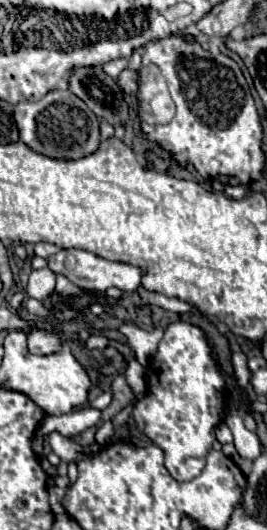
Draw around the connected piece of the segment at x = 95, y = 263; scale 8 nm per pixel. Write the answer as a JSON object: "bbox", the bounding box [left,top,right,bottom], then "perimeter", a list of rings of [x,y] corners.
{"bbox":[47,248,145,292],"perimeter":[[[75,248],[61,250],[61,252],[53,254],[53,256],[49,256],[47,262],[49,262],[49,268],[55,274],[63,274],[75,286],[85,288],[85,290],[93,290],[93,292],[105,292],[111,286],[117,286],[117,288],[121,288],[125,292],[135,292],[141,286],[141,278],[145,276],[143,268],[137,268],[137,266],[125,264],[125,262],[111,262],[111,260],[105,260],[105,258],[101,258],[101,256],[93,254],[93,252],[75,250]]]}

